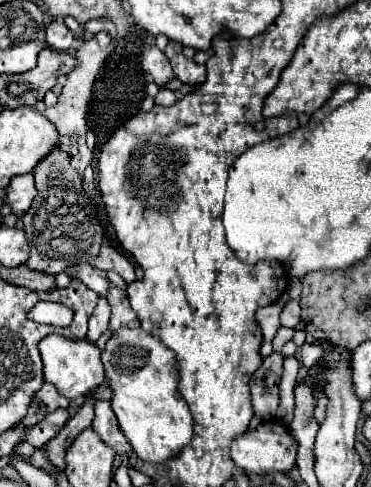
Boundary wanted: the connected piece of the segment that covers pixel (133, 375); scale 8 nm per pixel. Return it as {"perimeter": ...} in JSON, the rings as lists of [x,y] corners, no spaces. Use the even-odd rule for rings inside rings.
{"perimeter":[[[119,328],[101,354],[105,378],[113,390],[111,408],[135,454],[145,462],[165,462],[193,438],[193,418],[177,390],[173,352],[141,328]]]}

